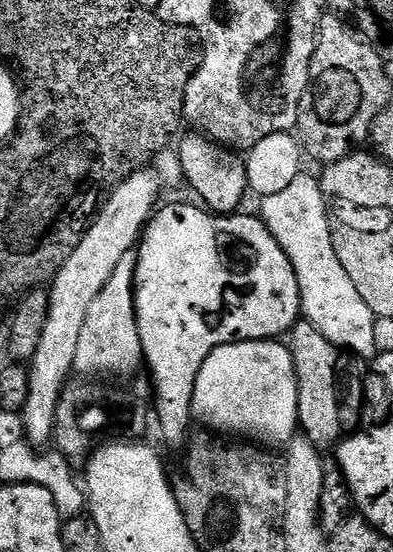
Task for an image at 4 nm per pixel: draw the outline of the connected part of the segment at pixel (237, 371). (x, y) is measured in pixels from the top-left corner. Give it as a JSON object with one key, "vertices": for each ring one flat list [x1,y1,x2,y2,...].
{"vertices":[[278,340,237,341,214,349,195,380,191,416,219,435,234,435,260,447,286,447,297,435,297,375,291,350]]}

